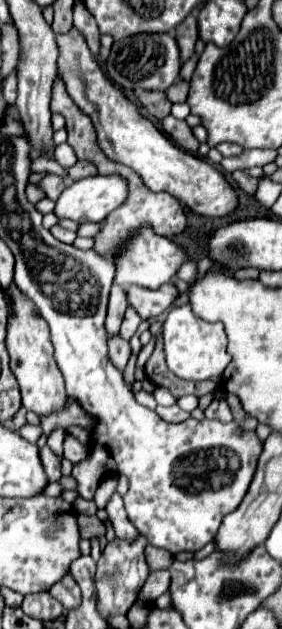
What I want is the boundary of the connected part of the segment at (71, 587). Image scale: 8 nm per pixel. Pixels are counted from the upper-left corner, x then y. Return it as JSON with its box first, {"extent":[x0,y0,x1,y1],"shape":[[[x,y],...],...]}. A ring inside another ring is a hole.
{"extent":[50,573,80,611],"shape":[[[66,573],[60,581],[56,581],[50,587],[50,595],[56,597],[56,599],[60,599],[60,603],[64,605],[66,611],[70,611],[72,607],[78,607],[80,605],[80,587],[72,579],[70,573]]]}

